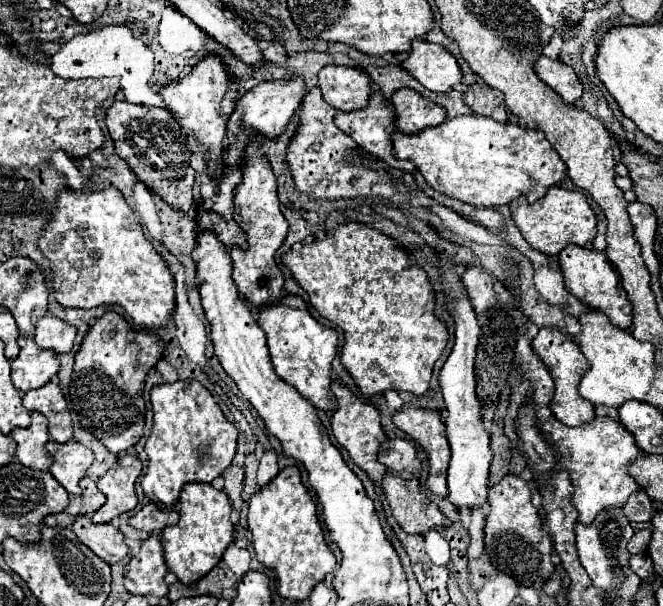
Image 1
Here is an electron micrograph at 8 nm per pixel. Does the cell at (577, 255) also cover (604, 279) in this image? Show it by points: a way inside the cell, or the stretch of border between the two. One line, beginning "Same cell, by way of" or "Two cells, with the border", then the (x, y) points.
Same cell, by way of (587, 263), (596, 277)

